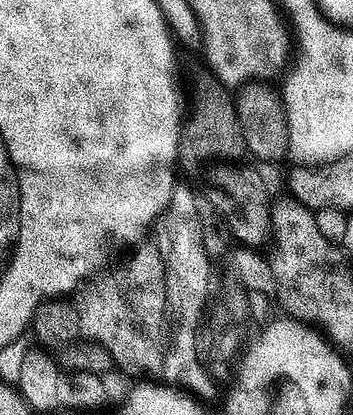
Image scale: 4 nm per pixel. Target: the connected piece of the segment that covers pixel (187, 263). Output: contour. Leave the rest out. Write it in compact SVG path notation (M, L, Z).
M177 187L172 190L168 208L160 215L155 231L160 256L164 259L166 297L170 316L170 338L167 340L164 352L162 379L169 385L177 385L198 397L205 397L204 395L211 393L214 379L198 357L196 332L210 299L210 279L208 283L210 256L200 242L192 197L188 191L179 191Z

